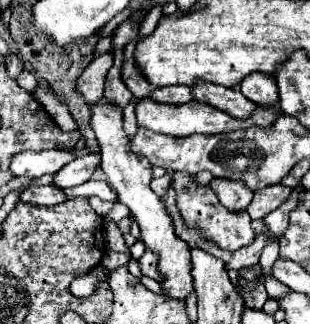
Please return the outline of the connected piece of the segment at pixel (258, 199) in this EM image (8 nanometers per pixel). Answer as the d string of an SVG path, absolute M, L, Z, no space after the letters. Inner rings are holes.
M269 185L267 189L259 189L253 193L253 201L247 207L247 213L251 219L263 219L267 213L277 209L283 201L287 201L287 195L291 195L293 189L285 185Z

